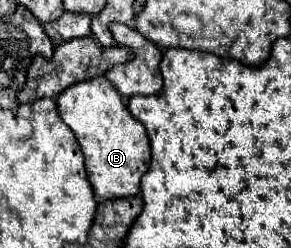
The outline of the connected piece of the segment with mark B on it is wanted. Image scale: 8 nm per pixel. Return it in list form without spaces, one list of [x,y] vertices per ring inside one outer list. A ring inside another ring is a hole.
[[[101,75],[93,77],[93,81],[73,85],[73,89],[67,89],[61,97],[57,97],[57,113],[63,123],[75,133],[83,149],[87,179],[95,195],[99,199],[137,195],[141,175],[149,169],[149,139],[145,127],[133,119],[109,79]]]

